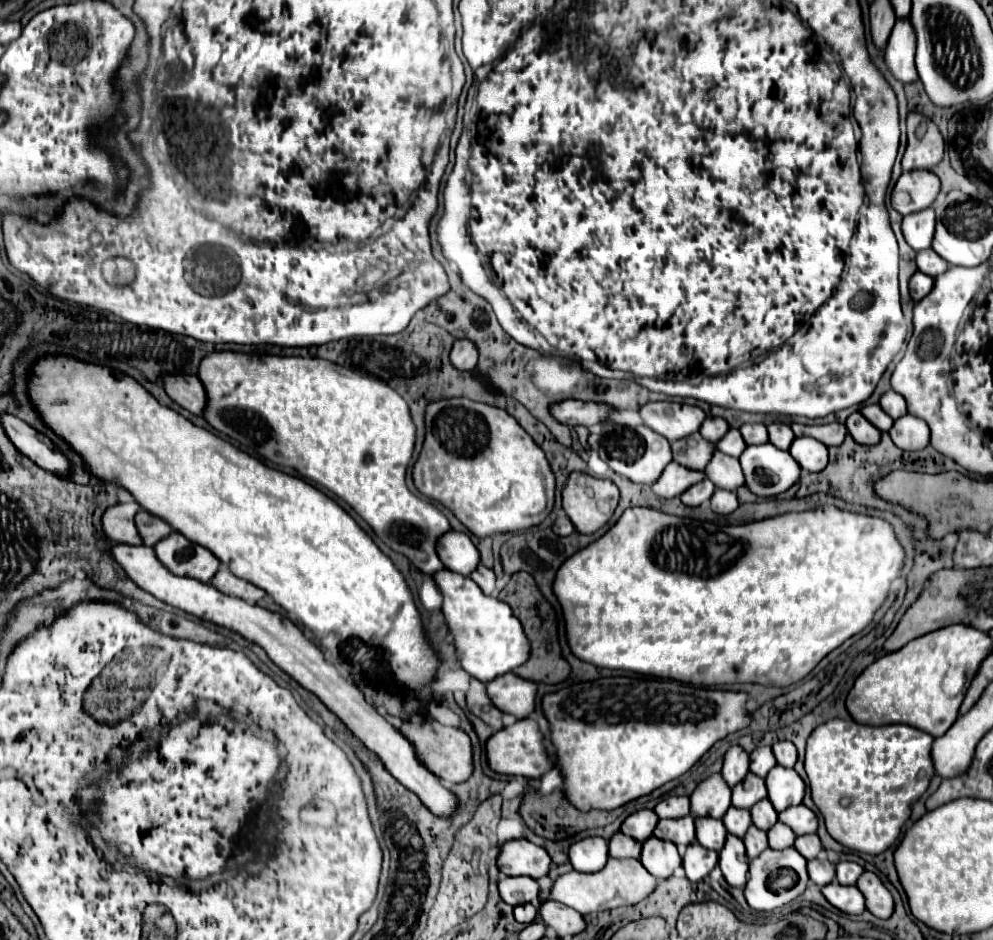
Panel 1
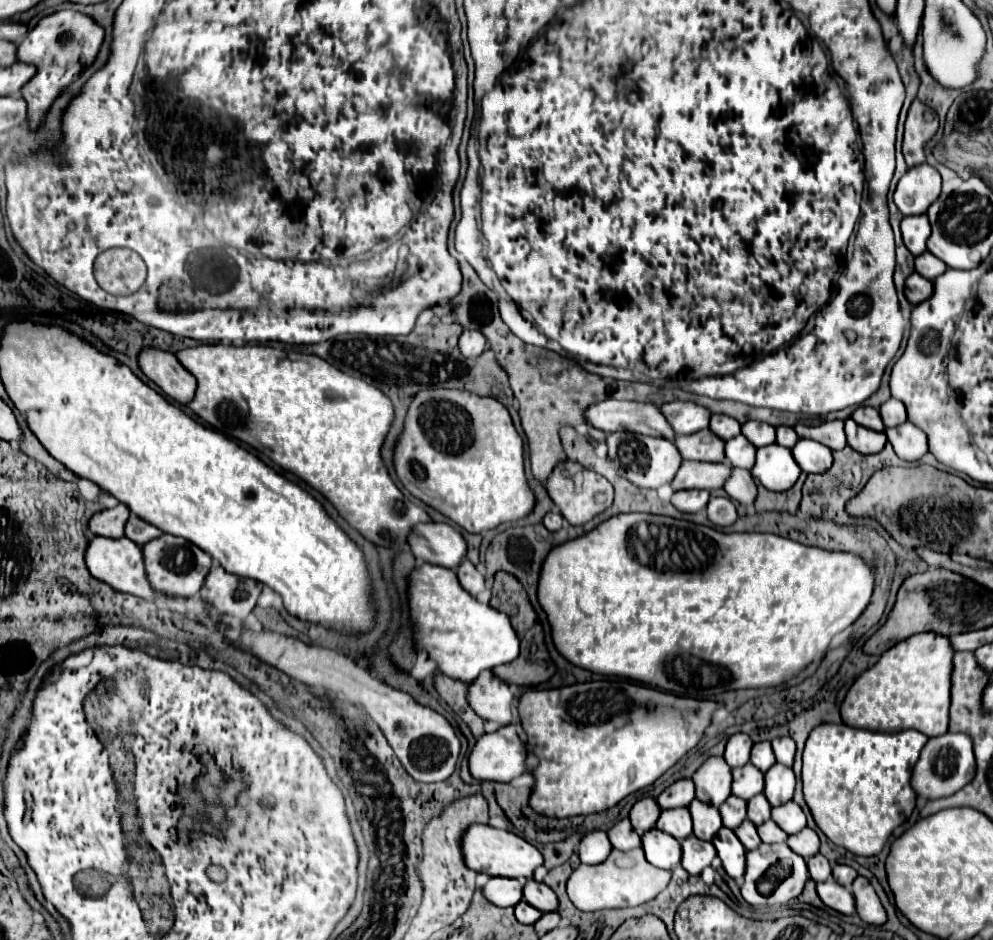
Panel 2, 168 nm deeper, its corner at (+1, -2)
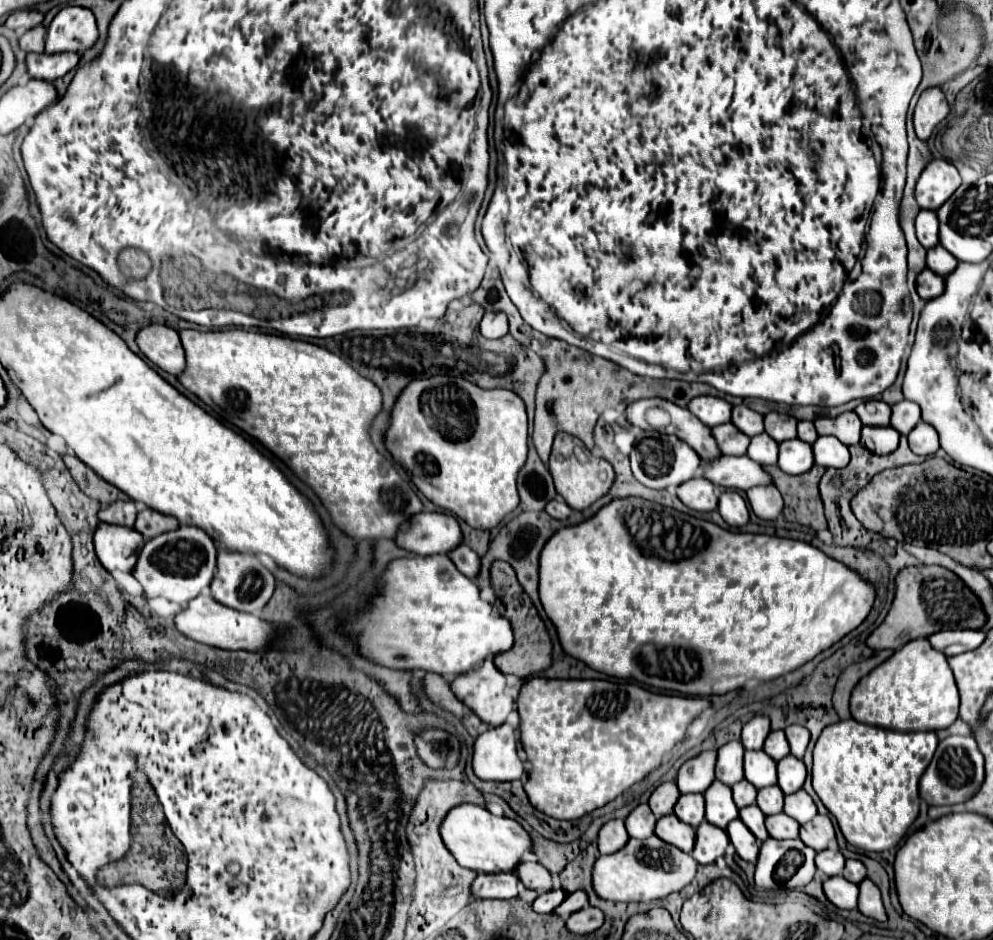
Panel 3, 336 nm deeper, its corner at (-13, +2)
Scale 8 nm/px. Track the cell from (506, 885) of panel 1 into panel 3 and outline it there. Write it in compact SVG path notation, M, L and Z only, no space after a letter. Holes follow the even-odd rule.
M478 873L470 893L476 899L510 899L520 893L520 881L514 873Z

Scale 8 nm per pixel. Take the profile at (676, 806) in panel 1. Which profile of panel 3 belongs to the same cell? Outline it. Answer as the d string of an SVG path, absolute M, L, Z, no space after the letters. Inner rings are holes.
M702 751L696 757L688 759L678 769L678 789L680 793L704 793L714 777L714 765L716 765L716 751Z

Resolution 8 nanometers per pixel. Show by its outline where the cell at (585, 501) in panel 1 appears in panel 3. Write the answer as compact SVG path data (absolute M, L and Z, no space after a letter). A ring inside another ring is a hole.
M566 433L556 435L548 467L550 467L550 473L554 477L556 491L564 497L564 501L572 509L578 509L578 511L586 509L596 499L600 499L604 493L608 493L610 485L614 483L612 465L606 459L592 455L578 437L572 437L572 435L566 435Z

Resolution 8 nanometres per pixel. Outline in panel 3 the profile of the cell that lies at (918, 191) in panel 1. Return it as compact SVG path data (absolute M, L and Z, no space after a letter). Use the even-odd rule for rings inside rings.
M932 159L916 183L916 201L922 209L936 211L958 187L958 169L946 159Z

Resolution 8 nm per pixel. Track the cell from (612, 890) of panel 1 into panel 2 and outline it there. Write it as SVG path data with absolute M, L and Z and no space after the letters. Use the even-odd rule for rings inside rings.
M642 847L638 849L632 849L632 851L618 851L614 849L612 855L600 863L600 865L580 865L568 879L566 883L566 893L570 897L570 901L574 903L576 909L580 911L598 911L598 909L616 909L616 907L636 907L636 905L642 905L642 903L648 903L652 901L660 891L666 889L668 881L670 881L670 871L664 871L664 869L658 869L654 865L650 865L646 859L644 859L644 851Z

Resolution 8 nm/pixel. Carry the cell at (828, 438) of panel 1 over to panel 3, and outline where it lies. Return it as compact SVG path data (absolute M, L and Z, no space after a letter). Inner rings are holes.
M854 411L852 413L842 413L836 419L820 417L814 423L816 423L816 429L818 429L820 435L834 435L844 445L856 445L860 441L862 421L858 419L858 415Z

